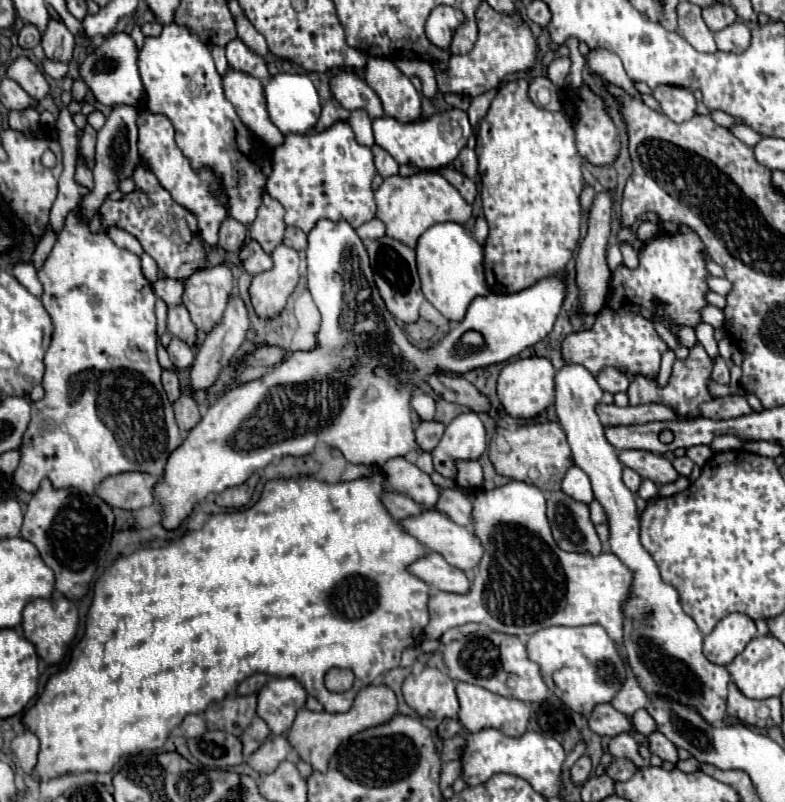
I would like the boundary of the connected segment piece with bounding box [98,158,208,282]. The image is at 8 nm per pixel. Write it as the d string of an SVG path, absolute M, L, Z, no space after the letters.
M144 158L138 160L136 170L132 172L132 180L136 184L136 190L130 194L124 194L122 200L110 200L106 198L104 204L100 206L100 222L102 228L120 228L132 234L144 248L146 254L150 254L158 270L164 272L166 278L170 280L188 280L194 272L200 272L206 268L208 258L206 258L206 246L204 240L200 238L200 228L196 216L180 206L178 202L172 200L168 190L164 190L158 182L158 178L152 174L152 170L146 166Z

